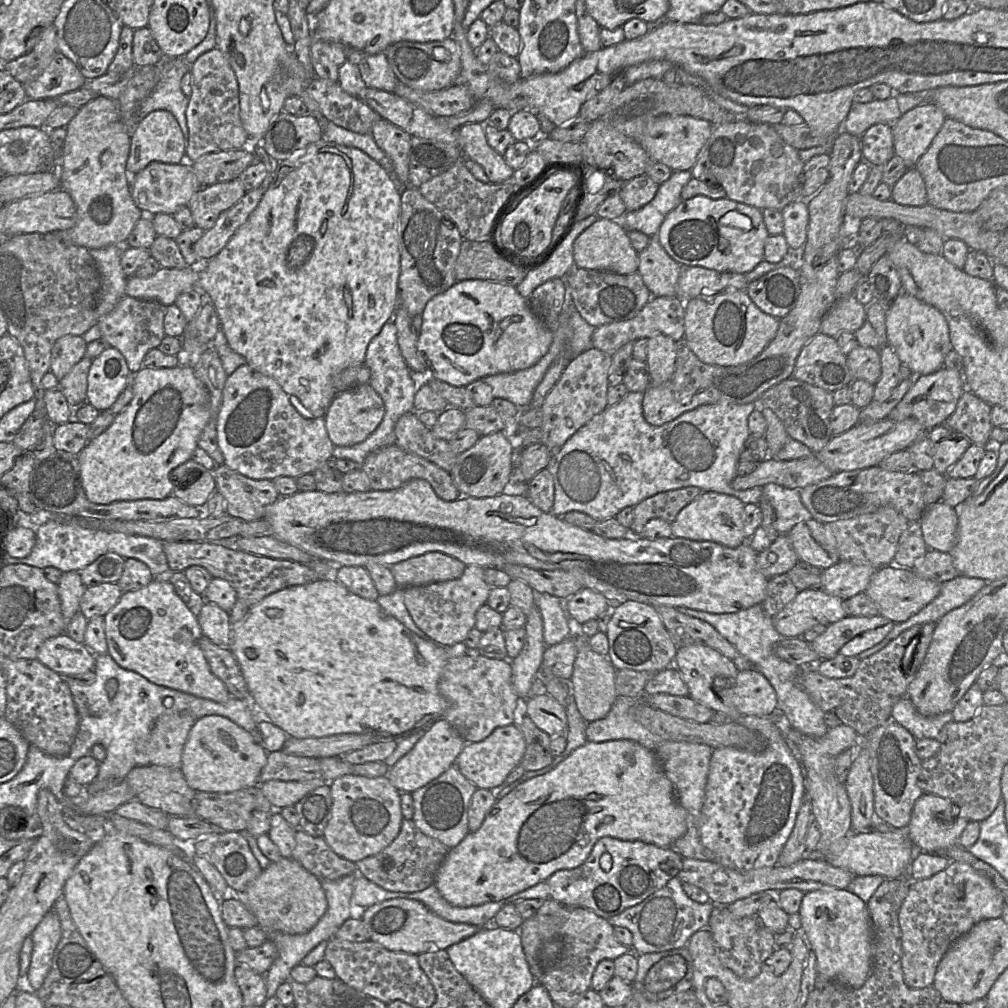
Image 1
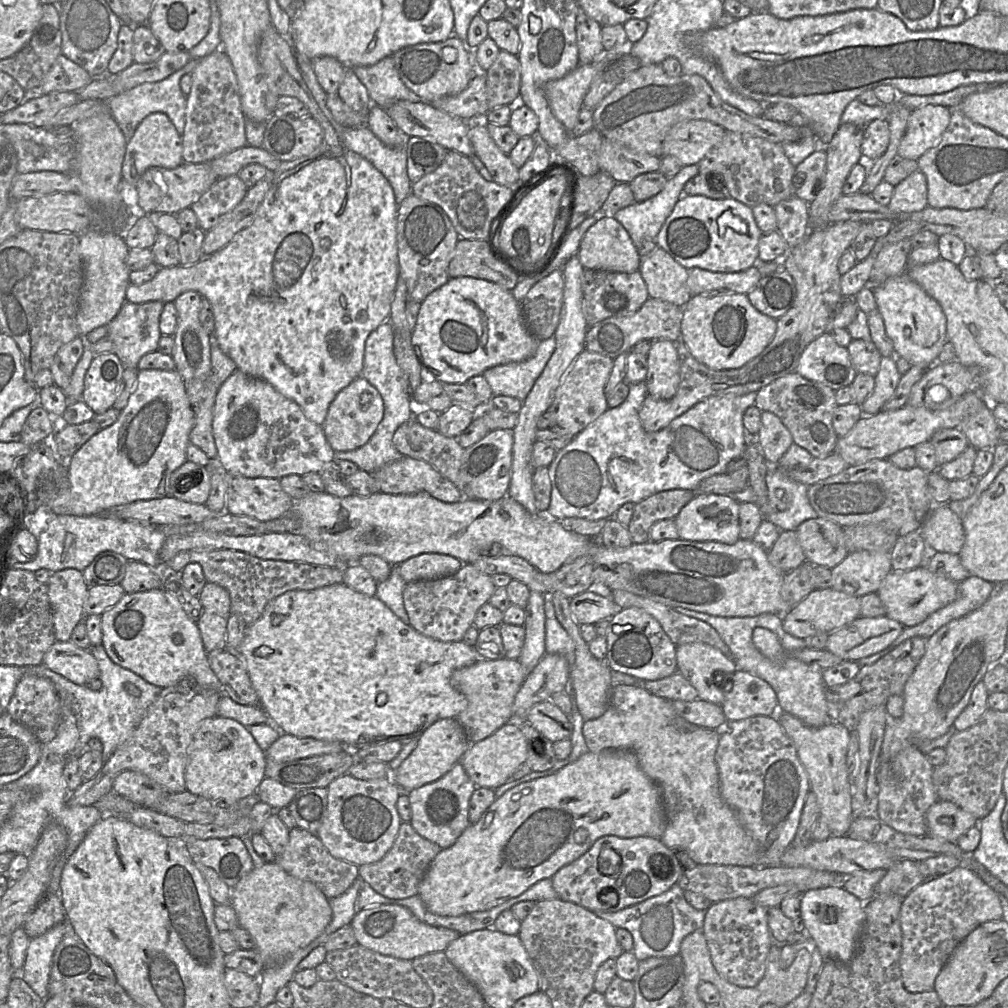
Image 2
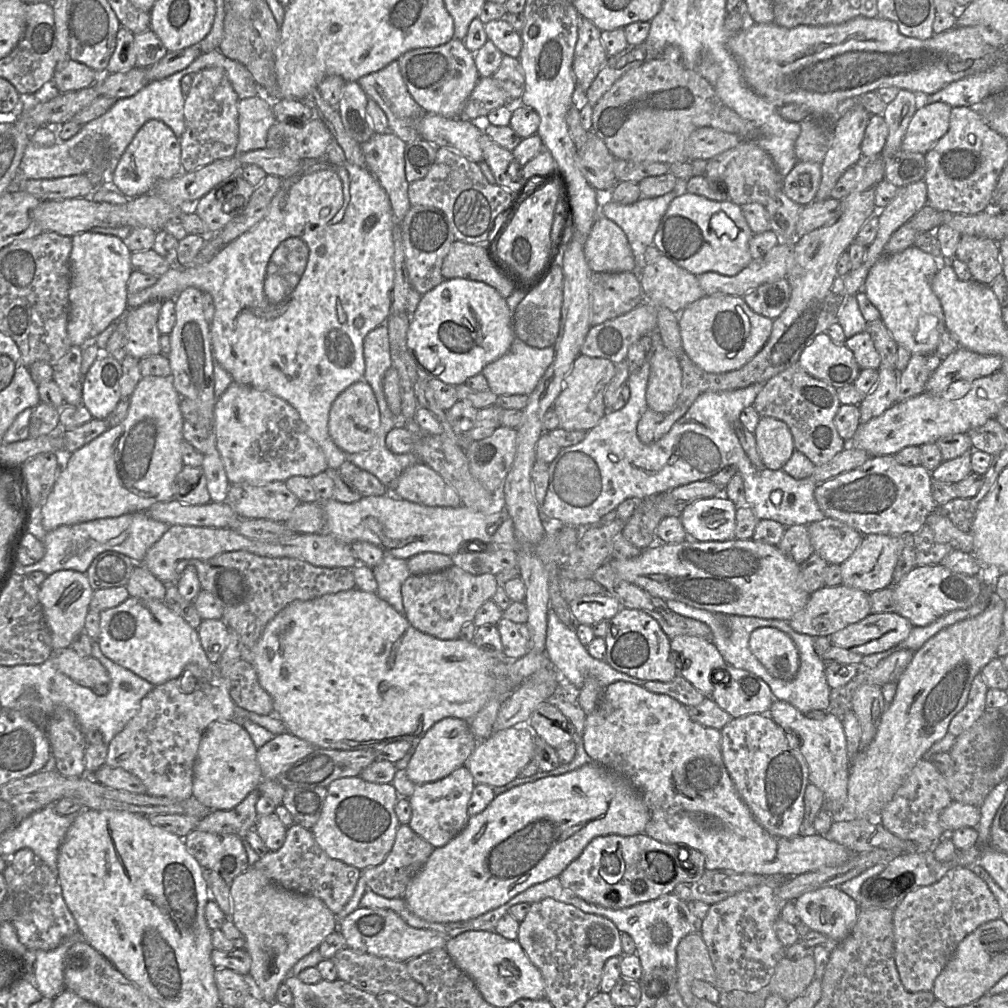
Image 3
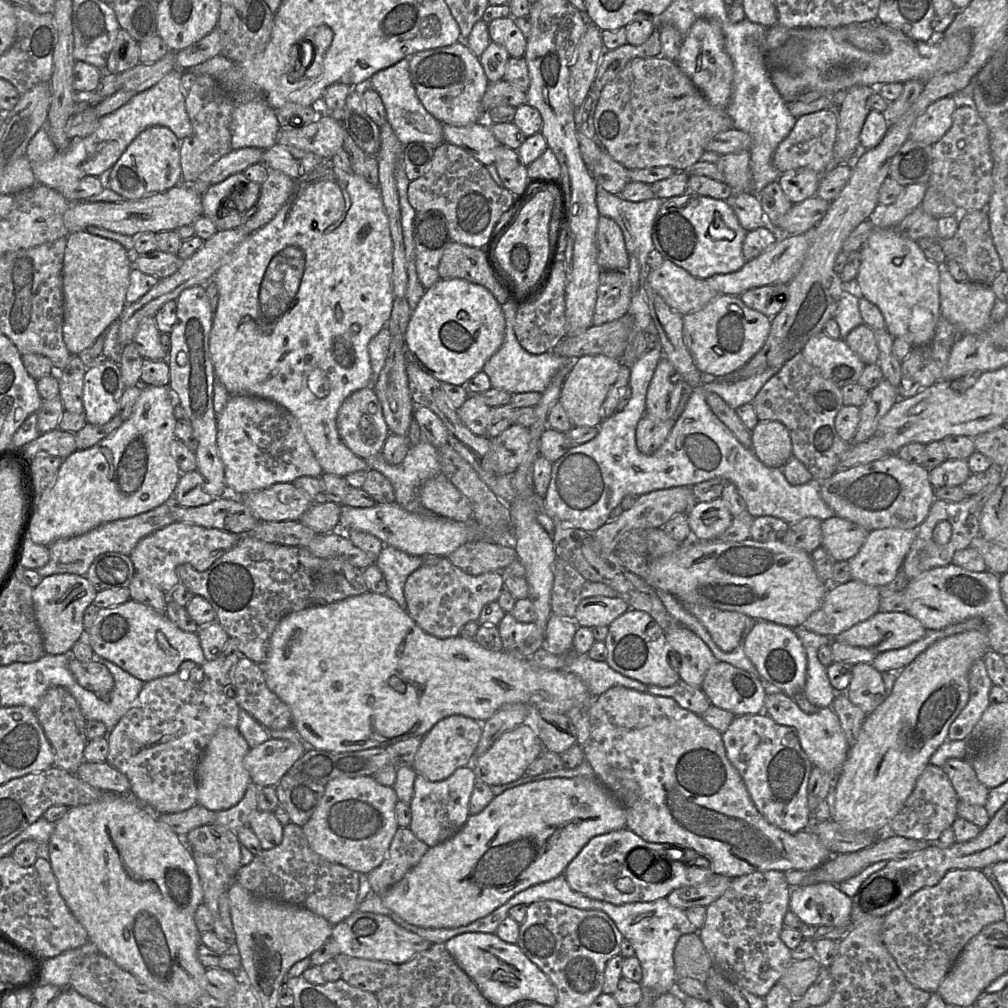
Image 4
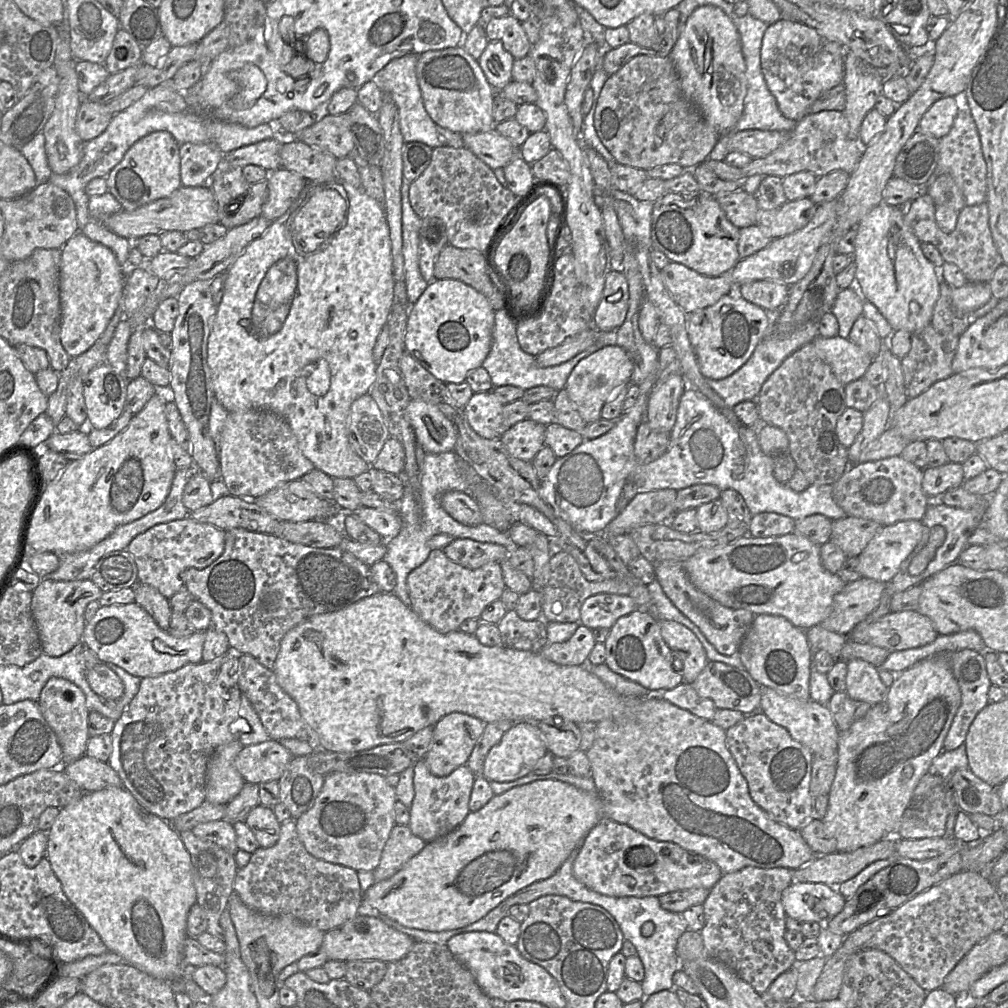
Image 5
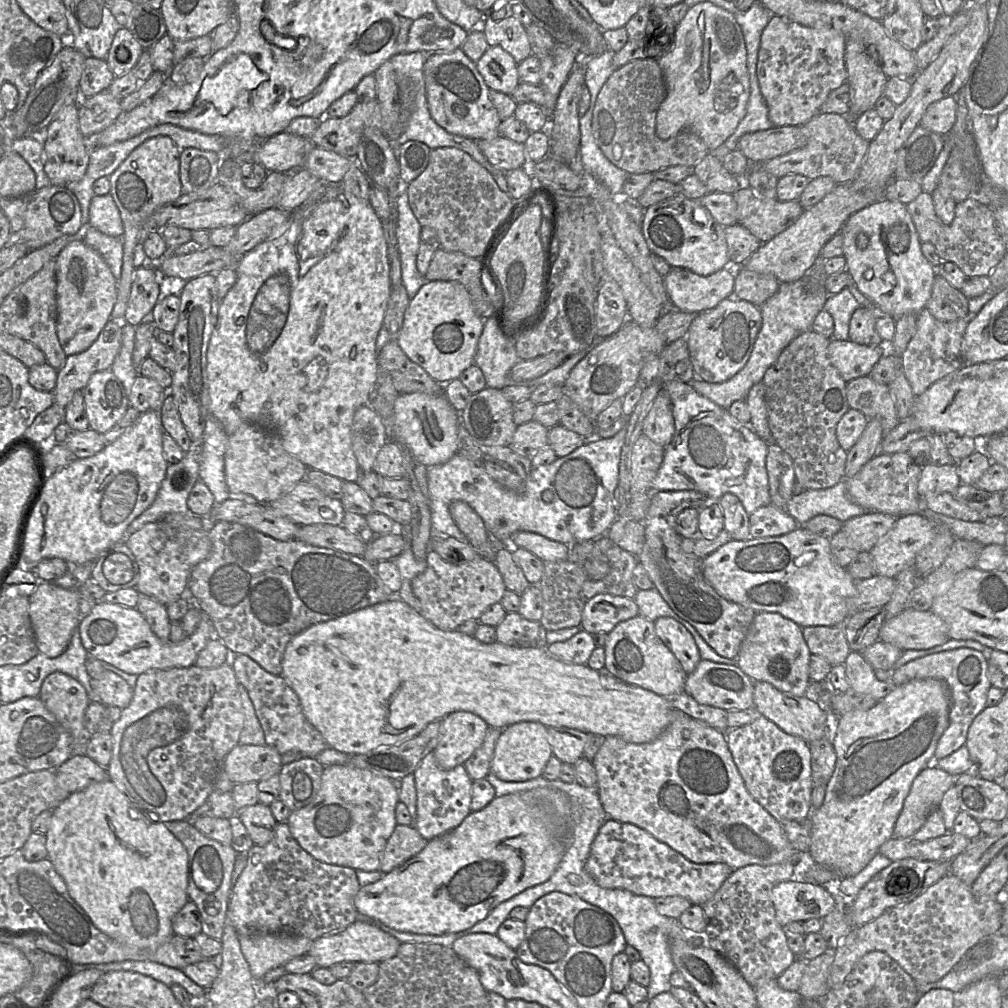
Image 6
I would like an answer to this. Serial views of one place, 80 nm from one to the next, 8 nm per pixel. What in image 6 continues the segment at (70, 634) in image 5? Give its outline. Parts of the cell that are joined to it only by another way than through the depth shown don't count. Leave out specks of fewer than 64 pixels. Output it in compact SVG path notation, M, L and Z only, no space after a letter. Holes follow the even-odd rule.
M91 578L83 584L82 590L68 590L53 582L39 582L29 597L29 616L39 653L43 653L49 658L56 658L66 651L74 628L81 622L79 610L81 591L87 591L96 602L103 601L106 594L106 591Z

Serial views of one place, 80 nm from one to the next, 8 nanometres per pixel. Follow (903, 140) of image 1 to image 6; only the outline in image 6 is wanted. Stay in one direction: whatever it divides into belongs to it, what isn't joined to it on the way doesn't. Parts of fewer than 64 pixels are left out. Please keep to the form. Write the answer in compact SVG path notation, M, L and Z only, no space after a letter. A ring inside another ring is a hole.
M949 96L932 103L923 115L920 126L942 136L947 136L954 127L958 104Z

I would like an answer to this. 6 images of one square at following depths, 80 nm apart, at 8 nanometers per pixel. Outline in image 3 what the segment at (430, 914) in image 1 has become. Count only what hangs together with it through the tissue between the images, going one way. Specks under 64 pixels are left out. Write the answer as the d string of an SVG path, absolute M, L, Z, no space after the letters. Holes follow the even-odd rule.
M357 908L338 922L338 930L345 938L346 948L404 963L431 950L445 948L450 939L436 931L411 927L390 909Z

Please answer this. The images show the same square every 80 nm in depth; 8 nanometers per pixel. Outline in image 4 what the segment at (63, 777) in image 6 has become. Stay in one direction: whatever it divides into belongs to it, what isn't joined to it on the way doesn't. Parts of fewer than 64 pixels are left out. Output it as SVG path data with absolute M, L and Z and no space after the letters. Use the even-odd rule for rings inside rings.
M84 761L75 772L87 784L104 792L130 794L130 781L123 773L108 762L93 763Z

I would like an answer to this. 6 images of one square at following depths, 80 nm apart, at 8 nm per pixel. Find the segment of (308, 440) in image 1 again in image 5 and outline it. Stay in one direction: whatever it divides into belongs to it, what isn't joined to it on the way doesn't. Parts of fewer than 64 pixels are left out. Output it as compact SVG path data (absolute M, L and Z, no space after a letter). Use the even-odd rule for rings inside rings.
M266 410L228 413L218 455L224 491L247 502L255 501L283 483L299 480L315 469L300 450L289 423Z

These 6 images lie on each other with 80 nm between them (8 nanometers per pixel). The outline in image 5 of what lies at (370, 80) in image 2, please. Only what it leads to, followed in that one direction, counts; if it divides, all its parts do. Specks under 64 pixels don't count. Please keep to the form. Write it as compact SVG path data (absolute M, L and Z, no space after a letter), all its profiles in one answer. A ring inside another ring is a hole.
M407 54L390 60L384 68L376 73L375 80L383 93L389 94L395 103L398 114L400 131L405 143L422 142L429 147L448 146L463 148L462 134L455 133L437 125L424 108L423 98L416 75L416 65L419 55Z

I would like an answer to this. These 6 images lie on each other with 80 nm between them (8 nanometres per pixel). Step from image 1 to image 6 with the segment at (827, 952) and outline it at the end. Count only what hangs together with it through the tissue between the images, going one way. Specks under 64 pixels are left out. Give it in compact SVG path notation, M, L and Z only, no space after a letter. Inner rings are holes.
M796 879L777 884L771 891L771 900L782 927L793 921L822 920L837 906L822 885Z

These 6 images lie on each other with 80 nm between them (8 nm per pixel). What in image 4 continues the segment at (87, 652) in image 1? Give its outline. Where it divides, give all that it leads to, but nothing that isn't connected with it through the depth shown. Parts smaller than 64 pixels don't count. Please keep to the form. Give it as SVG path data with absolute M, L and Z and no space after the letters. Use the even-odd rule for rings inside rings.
M96 657L90 662L71 658L68 667L77 683L97 696L111 692L114 688L114 677L104 664L96 660Z

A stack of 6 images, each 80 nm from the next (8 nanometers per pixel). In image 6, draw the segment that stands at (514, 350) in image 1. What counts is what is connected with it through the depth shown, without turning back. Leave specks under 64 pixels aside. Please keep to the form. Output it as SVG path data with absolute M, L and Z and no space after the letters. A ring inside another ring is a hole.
M427 281L409 301L397 343L407 357L422 367L432 379L446 384L458 379L465 369L474 364L484 320L474 311L470 296L462 284L456 281Z

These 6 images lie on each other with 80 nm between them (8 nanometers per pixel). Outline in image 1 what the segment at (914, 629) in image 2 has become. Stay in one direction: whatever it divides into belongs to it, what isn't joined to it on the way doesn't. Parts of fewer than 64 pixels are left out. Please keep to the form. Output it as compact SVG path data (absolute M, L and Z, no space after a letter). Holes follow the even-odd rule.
M958 575L952 580L943 582L941 584L940 592L935 599L933 599L918 613L911 616L908 620L895 623L892 630L880 643L861 652L857 655L857 657L860 660L870 657L883 649L902 632L915 625L928 622L937 623L948 612L967 603L986 584L987 581L984 579L967 577L963 575Z

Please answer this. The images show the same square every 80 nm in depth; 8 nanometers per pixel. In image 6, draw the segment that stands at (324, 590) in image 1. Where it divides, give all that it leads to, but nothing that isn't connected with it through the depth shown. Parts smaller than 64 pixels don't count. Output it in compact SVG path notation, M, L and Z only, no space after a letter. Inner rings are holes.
M397 595L351 614L314 624L293 637L287 644L282 659L281 676L297 694L303 713L307 720L322 734L332 747L349 755L367 753L380 746L391 746L402 743L420 733L430 722L442 720L445 716L456 711L469 711L479 715L489 727L504 729L521 721L540 722L546 727L568 727L587 734L600 736L616 736L626 742L642 744L653 741L672 721L672 706L670 699L662 697L638 686L625 683L605 670L594 670L587 664L571 664L550 655L546 648L515 647L494 642L485 644L474 636L469 636L459 630L444 631L410 607Z

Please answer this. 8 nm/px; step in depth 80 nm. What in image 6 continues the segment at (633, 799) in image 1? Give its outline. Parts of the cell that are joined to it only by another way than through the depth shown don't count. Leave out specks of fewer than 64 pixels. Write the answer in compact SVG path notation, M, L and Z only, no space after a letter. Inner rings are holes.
M535 788L503 796L495 796L492 801L478 811L471 811L459 826L432 840L428 840L422 851L408 861L393 869L375 883L361 887L355 896L354 905L358 913L372 917L386 926L401 932L425 935L444 935L467 930L484 920L488 914L503 901L519 894L527 888L548 880L558 867L562 857L571 843L573 835L573 805L569 797L558 790Z

